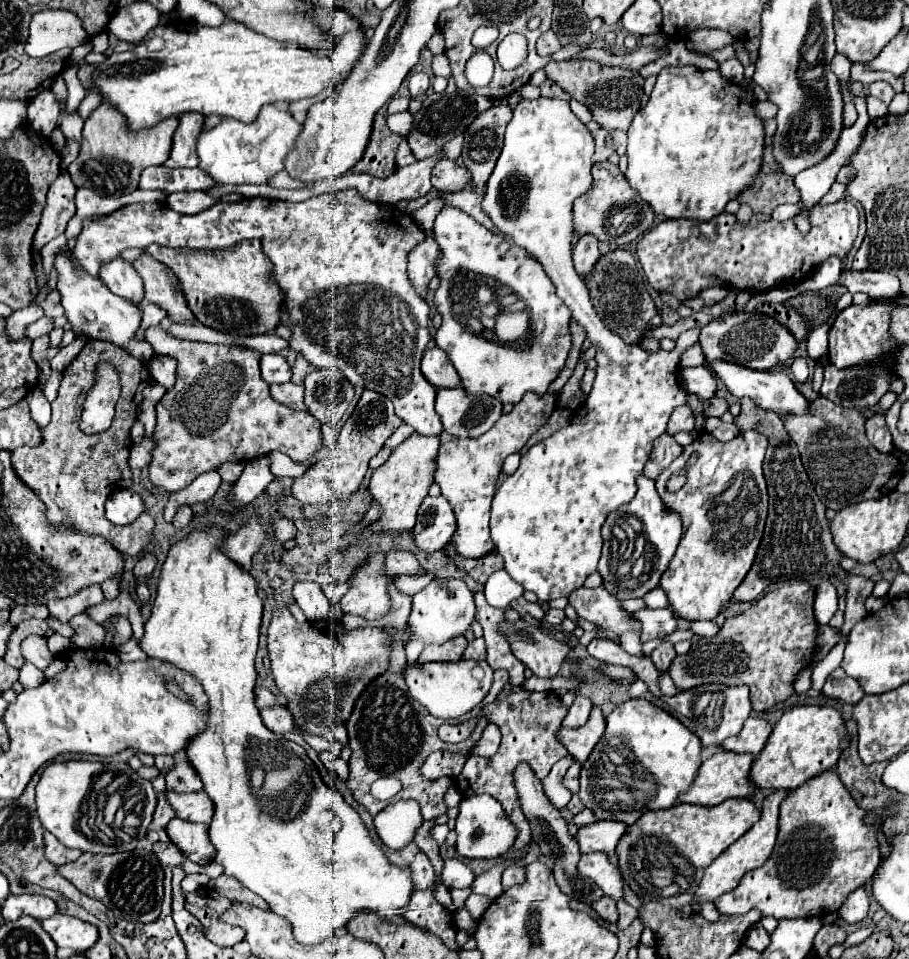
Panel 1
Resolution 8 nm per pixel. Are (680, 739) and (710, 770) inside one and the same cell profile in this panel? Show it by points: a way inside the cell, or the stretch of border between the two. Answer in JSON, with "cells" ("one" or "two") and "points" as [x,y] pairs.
{"cells":"two","points":[[677,803],[678,796],[694,783],[699,765],[702,765],[703,761]]}

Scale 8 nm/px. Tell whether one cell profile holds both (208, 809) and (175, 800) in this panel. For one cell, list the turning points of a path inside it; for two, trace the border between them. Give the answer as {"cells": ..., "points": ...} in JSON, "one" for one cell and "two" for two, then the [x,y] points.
{"cells":"one","points":[[186,800]]}

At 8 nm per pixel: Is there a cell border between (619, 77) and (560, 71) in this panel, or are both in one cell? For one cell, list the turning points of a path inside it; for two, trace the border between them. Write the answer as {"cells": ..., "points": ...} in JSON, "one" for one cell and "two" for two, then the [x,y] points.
{"cells":"one","points":[[590,79]]}

